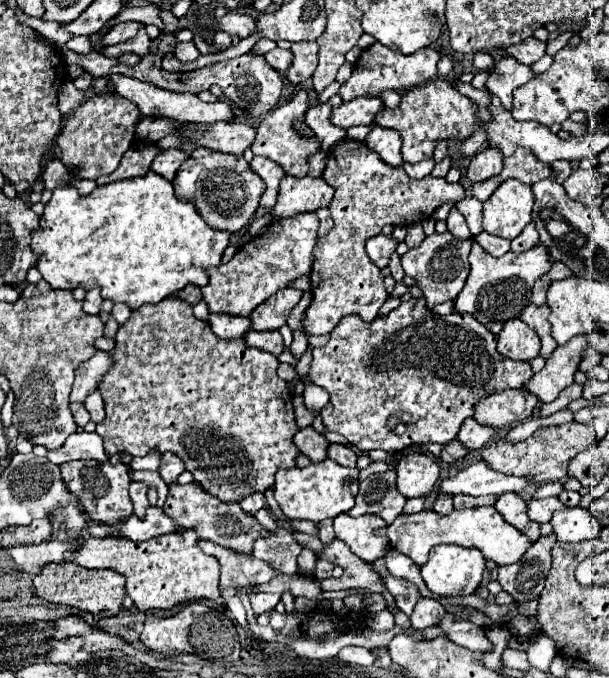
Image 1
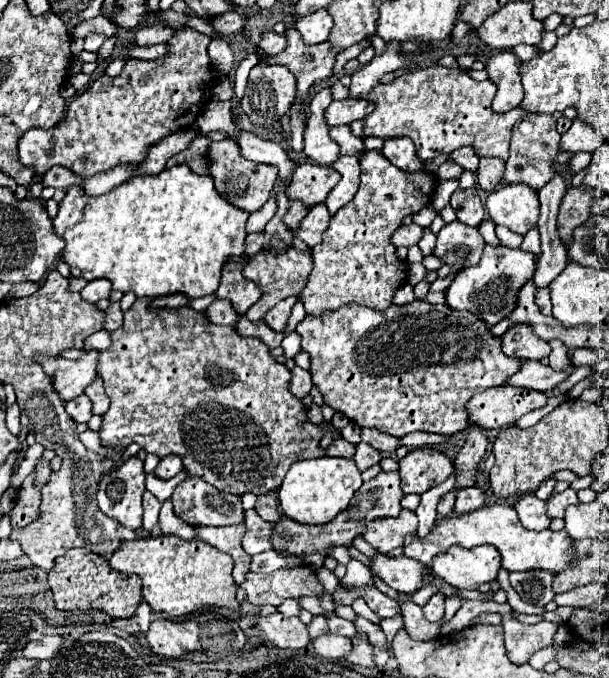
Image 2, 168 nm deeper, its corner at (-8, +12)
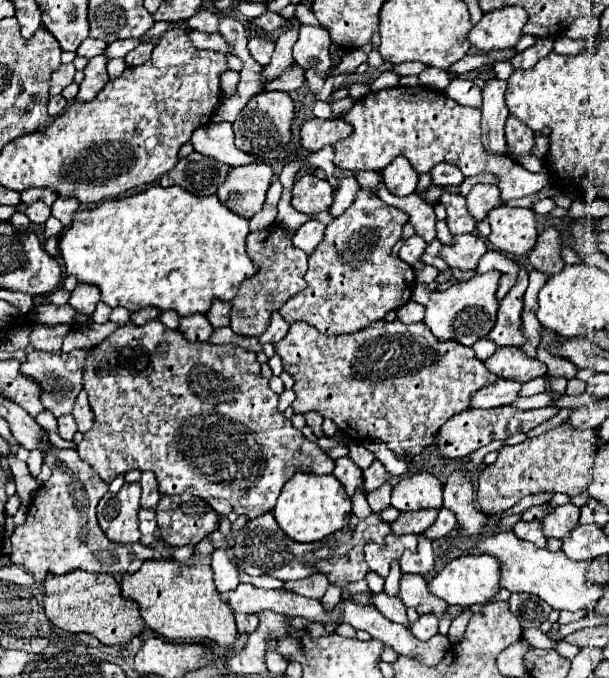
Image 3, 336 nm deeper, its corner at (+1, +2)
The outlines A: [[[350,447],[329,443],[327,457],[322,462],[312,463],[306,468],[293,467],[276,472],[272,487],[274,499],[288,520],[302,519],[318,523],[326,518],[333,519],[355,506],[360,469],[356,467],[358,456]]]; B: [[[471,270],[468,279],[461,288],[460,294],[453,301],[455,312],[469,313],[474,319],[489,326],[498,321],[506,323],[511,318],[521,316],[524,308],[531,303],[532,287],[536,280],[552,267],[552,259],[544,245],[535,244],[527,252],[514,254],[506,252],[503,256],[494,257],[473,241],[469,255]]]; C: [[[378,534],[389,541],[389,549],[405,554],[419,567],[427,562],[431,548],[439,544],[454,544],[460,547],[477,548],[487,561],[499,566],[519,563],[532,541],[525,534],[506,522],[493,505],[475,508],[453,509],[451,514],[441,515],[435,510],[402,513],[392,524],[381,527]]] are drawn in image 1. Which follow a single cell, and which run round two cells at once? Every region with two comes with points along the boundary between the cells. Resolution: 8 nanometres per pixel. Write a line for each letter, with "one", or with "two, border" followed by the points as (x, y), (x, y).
A: two, border (326, 457), (342, 465), (355, 467)
B: one
C: one

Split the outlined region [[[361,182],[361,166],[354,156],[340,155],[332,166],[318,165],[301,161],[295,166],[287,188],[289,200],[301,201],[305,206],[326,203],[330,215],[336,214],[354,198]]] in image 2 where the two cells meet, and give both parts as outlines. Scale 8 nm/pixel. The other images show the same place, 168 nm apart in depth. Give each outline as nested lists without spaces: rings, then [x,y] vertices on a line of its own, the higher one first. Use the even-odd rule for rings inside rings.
[[[340,155],[332,167],[340,173],[341,178],[325,200],[330,215],[336,214],[354,198],[361,182],[361,166],[358,158]]]
[[[301,161],[295,166],[287,188],[289,200],[301,201],[313,207],[325,203],[326,197],[340,180],[334,167]]]

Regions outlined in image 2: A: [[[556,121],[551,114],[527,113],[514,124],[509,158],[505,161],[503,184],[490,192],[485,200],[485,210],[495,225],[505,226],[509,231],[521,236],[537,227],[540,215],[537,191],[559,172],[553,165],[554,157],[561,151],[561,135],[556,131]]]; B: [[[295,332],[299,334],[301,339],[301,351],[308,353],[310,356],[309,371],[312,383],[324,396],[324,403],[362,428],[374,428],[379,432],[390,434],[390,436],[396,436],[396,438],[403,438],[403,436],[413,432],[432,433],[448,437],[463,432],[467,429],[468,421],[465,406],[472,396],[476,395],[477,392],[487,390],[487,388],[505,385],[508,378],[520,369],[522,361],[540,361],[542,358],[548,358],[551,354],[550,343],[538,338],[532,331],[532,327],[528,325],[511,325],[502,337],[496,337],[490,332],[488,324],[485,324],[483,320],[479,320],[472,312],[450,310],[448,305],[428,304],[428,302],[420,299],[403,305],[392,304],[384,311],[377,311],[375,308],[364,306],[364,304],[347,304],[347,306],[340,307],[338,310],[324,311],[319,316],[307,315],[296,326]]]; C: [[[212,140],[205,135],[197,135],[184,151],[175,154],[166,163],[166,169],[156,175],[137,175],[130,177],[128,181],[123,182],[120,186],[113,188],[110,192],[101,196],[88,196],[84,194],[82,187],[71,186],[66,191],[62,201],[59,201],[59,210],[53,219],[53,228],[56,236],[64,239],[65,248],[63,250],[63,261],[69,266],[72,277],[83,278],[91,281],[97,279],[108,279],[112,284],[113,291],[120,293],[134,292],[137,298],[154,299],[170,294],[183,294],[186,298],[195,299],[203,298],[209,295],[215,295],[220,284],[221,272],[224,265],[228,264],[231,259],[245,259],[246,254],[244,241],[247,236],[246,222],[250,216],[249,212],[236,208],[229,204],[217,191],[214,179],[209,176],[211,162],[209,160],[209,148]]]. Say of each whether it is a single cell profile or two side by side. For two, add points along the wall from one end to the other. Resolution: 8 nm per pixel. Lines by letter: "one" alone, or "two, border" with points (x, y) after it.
A: two, border (503, 184), (505, 182), (523, 182), (536, 191)
B: two, border (501, 337), (501, 349), (508, 356), (517, 357), (521, 361)
C: two, border (166, 169), (173, 165), (184, 164), (195, 173), (208, 175)

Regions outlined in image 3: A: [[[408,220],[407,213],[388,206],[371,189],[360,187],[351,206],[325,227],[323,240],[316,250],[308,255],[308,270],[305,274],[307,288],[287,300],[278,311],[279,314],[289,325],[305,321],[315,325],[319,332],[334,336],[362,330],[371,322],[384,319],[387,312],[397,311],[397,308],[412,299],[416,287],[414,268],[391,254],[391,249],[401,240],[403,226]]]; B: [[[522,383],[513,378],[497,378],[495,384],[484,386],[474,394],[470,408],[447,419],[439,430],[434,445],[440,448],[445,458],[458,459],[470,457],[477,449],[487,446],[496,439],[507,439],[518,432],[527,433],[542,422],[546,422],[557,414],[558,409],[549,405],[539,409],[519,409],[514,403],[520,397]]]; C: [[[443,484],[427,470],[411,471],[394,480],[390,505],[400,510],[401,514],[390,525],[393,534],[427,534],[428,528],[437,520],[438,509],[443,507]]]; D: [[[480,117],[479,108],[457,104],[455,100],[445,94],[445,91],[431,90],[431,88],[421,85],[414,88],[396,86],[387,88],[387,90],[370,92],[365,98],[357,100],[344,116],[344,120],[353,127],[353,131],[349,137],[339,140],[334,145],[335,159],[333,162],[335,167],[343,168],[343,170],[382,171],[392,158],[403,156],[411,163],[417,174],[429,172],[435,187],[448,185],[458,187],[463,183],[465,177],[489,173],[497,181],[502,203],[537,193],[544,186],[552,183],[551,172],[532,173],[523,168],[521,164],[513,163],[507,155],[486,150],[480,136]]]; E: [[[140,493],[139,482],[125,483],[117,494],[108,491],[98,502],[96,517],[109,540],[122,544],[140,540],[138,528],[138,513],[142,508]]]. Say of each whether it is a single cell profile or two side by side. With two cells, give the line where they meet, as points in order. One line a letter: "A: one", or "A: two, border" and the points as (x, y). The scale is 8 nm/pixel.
A: one
B: two, border (513, 405), (507, 404), (486, 408), (470, 407)
C: two, border (437, 509), (424, 507), (401, 512)
D: two, border (430, 172), (439, 162), (447, 162), (452, 163), (465, 176)
E: one

